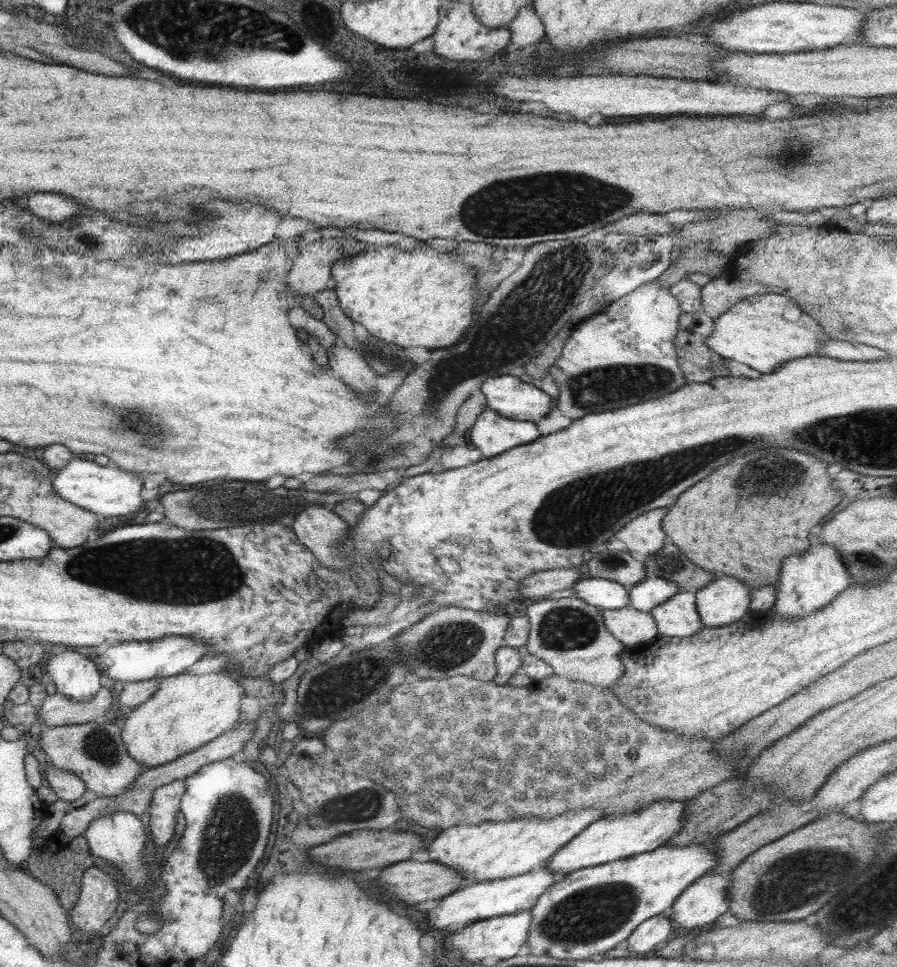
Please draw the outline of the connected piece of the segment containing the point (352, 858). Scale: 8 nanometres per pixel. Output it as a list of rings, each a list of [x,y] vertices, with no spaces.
[[[399,826],[387,830],[353,830],[349,833],[341,833],[334,840],[323,842],[321,846],[315,846],[309,850],[309,856],[316,863],[325,867],[341,867],[347,870],[365,870],[378,867],[389,867],[396,864],[397,860],[407,860],[411,852],[423,848],[423,840],[418,834],[411,833]]]

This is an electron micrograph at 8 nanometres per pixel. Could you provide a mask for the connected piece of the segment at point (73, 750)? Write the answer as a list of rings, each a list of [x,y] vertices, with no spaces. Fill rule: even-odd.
[[[41,720],[36,721],[41,726],[38,748],[45,752],[49,765],[63,768],[80,778],[86,790],[95,792],[97,798],[121,795],[135,782],[135,776],[145,769],[127,755],[120,738],[120,722],[113,724],[95,720],[69,727],[51,728],[42,724]]]

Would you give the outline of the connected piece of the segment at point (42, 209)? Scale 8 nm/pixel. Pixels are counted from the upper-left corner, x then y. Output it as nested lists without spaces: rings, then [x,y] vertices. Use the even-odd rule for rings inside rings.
[[[35,192],[27,198],[27,208],[31,212],[35,212],[35,216],[44,221],[48,225],[61,224],[65,222],[69,216],[84,216],[90,213],[87,208],[79,203],[73,203],[65,196],[57,196],[57,194],[43,194],[43,192]]]

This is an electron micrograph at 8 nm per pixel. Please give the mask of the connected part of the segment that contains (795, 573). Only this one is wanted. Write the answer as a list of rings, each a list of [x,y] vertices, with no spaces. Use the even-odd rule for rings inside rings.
[[[817,544],[803,553],[785,557],[775,584],[775,602],[769,612],[779,619],[797,619],[826,606],[851,583],[851,575],[831,545]]]

